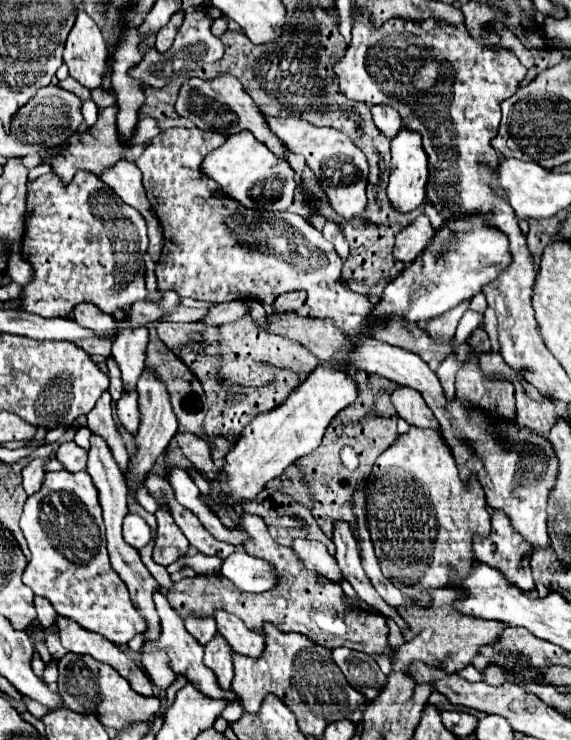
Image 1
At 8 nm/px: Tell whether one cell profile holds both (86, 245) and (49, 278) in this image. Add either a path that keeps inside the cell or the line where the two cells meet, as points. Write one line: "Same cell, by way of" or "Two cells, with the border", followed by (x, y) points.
Same cell, by way of (53, 261), (51, 278)

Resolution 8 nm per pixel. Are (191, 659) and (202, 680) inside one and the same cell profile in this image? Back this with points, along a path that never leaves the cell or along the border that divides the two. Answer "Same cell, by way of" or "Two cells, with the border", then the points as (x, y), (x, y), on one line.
Same cell, by way of (197, 669)

